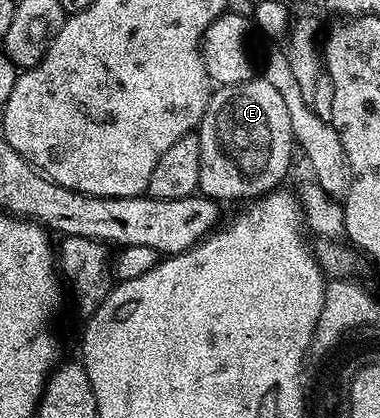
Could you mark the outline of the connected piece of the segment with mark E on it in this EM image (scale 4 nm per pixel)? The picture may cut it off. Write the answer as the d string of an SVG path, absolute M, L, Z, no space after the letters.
M254 76L248 78L246 82L239 84L231 84L230 86L217 86L210 93L209 103L201 117L201 124L196 131L199 140L199 190L206 198L214 200L222 200L221 198L245 198L241 200L252 200L260 198L263 194L269 194L270 191L278 189L282 185L281 182L285 178L285 173L289 170L289 165L293 162L293 154L295 155L295 143L293 141L293 133L291 132L291 116L287 116L287 108L283 104L283 96L279 96L279 92L275 88L271 88L271 84L267 84L264 76Z

